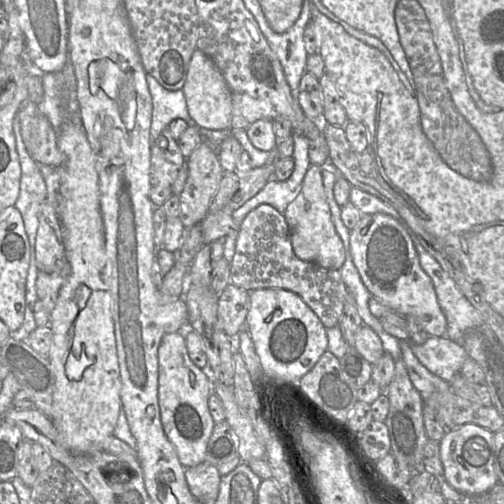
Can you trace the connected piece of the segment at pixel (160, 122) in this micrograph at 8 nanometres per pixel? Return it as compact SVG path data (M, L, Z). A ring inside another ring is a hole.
M148 73L146 75L146 81L153 103L150 127L151 146L161 131L175 119L183 119L191 126L196 125L188 113L186 99L182 89L168 90Z

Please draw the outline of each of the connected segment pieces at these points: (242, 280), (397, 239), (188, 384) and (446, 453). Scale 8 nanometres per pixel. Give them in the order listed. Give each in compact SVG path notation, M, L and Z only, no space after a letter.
M261 204L250 211L239 226L230 284L246 290L281 288L292 291L315 312L326 329L338 325L349 296L339 270L327 269L296 256L284 214L269 204Z
M384 213L363 215L350 230L349 246L353 263L372 298L404 318L415 318L420 328L428 335L444 337L447 330L446 317L438 303L432 280L420 265L411 234L401 221Z
M181 328L165 334L158 348L158 403L164 433L174 446L180 463L187 468L205 461L215 422L208 408L212 384L204 371L190 359L185 335Z
M473 423L453 428L439 442L444 479L453 488L468 495L489 491L499 481L495 471L494 432Z

